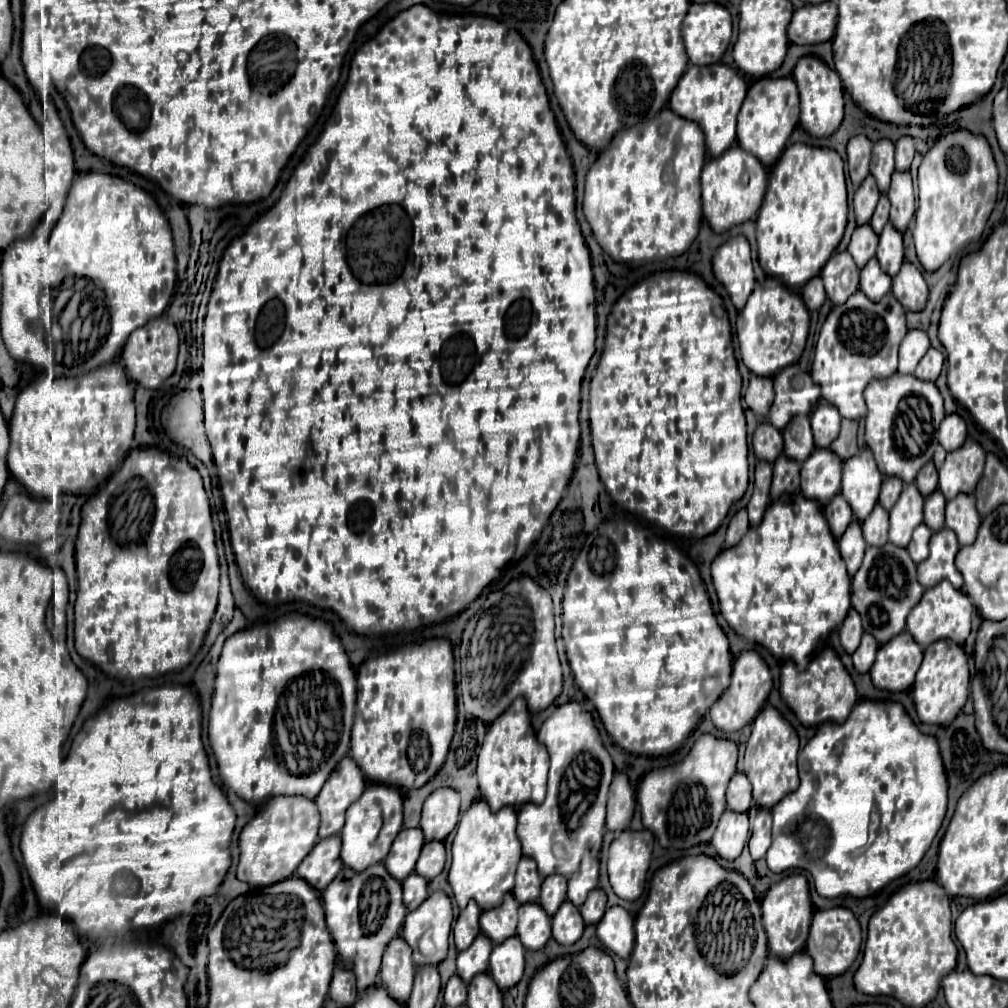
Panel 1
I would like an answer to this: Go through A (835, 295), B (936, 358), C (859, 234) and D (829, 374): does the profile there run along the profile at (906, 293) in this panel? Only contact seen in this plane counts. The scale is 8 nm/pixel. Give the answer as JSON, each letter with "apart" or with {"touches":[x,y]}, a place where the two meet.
{"A":"apart","B":"apart","C":"apart","D":{"touches":[898,300]}}

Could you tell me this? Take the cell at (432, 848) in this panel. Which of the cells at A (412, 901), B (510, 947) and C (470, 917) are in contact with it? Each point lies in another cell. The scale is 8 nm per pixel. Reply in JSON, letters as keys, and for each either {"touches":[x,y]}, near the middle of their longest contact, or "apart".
{"A":{"touches":[421,875]},"B":"apart","C":"apart"}

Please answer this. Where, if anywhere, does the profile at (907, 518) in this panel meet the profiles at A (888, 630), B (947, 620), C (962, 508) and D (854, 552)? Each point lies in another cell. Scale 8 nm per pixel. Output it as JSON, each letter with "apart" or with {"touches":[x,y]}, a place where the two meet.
{"A":{"touches":[897,544]},"B":"apart","C":"apart","D":"apart"}

